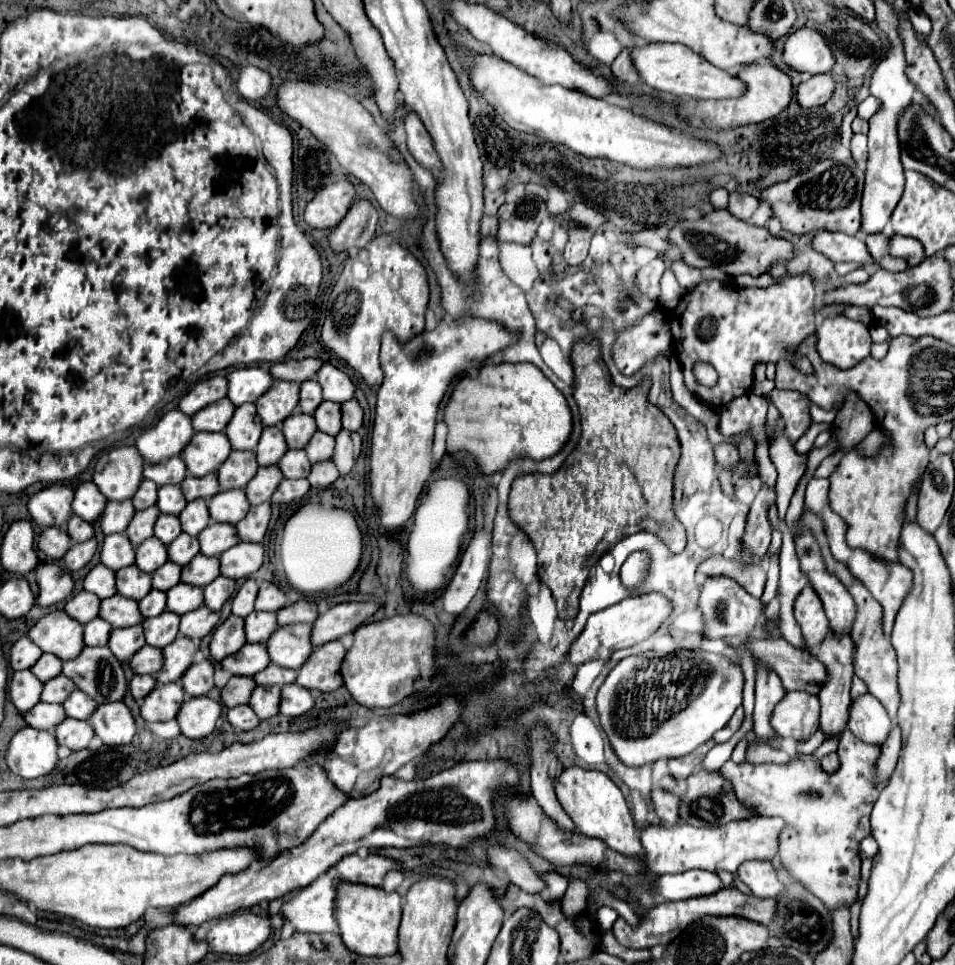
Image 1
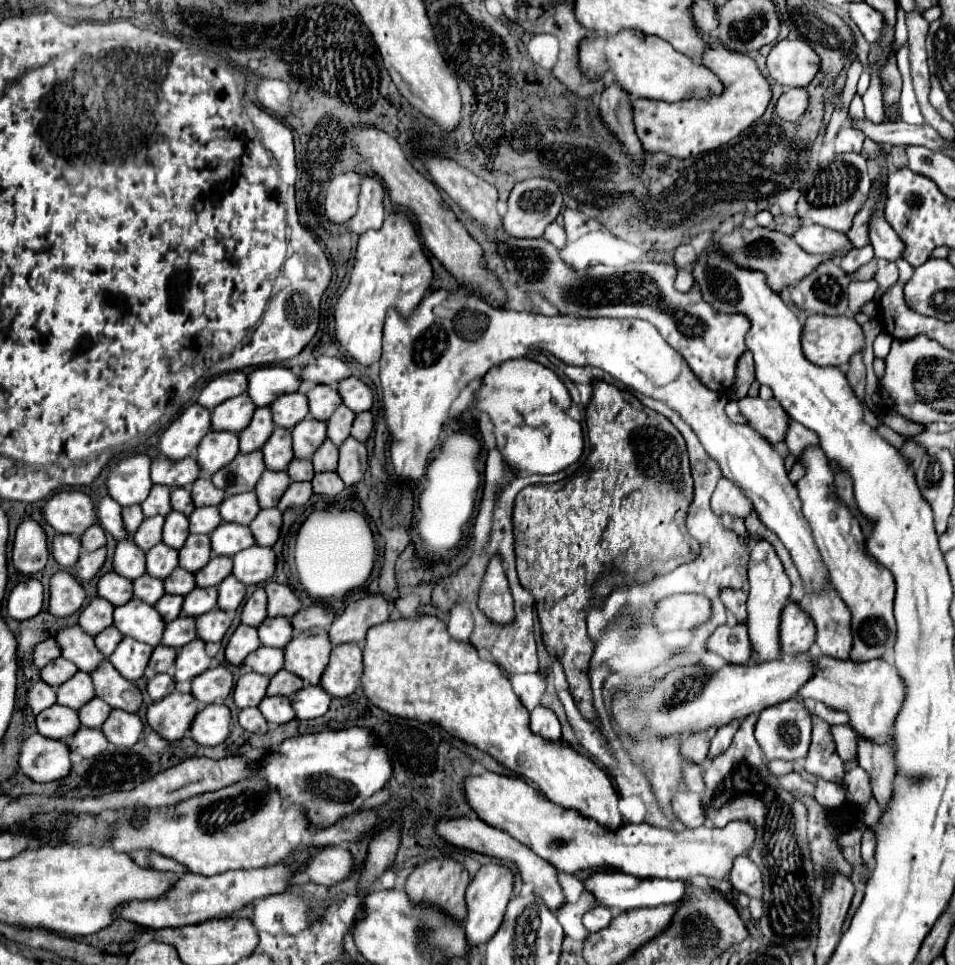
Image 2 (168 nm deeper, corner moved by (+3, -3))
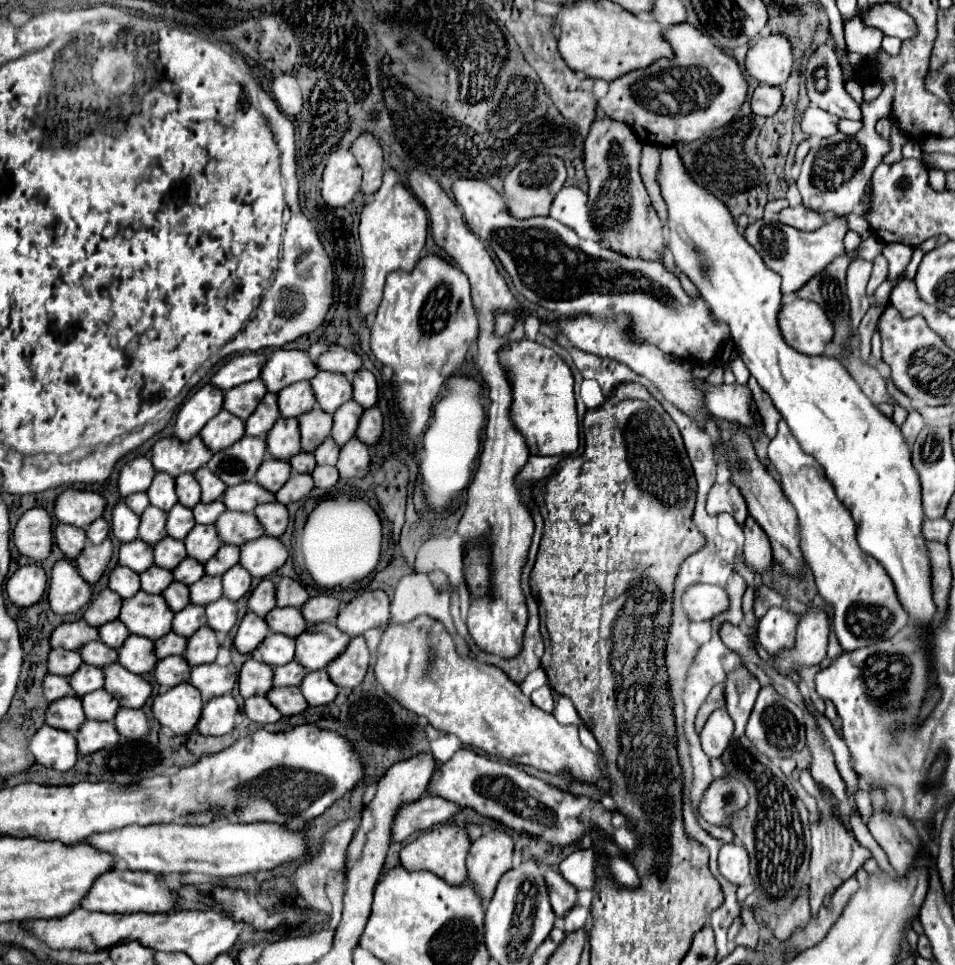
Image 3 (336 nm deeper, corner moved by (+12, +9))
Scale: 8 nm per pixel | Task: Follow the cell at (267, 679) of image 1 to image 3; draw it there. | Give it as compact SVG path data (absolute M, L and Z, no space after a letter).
M288 662L288 664L284 664L284 666L276 666L276 668L274 668L272 684L274 684L274 686L298 686L304 674L306 674L306 670L304 670L300 664Z

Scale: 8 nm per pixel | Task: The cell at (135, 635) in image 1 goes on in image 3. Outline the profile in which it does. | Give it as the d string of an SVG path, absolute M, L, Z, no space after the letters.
M130 634L124 644L118 648L118 664L122 664L132 674L152 672L156 654L152 652L152 642L144 636Z

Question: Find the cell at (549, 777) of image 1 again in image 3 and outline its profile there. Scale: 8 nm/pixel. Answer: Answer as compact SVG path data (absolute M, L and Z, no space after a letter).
M544 684L544 686L542 686L542 688L538 688L536 692L532 692L530 700L532 700L532 704L534 704L534 706L538 706L538 708L540 708L540 710L544 710L544 712L552 712L552 708L554 708L552 690L550 690L550 686L548 686L548 684Z

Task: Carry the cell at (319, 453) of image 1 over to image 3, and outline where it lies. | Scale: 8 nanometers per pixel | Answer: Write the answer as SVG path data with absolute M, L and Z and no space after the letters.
M328 436L328 440L324 440L316 450L314 450L314 458L316 464L336 464L338 460L338 444Z

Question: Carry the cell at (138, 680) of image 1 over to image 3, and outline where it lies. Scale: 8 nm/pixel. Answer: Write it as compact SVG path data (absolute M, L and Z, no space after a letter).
M182 656L162 658L154 666L154 678L162 690L188 680L188 672L190 672L190 668L188 668L188 664L184 664Z

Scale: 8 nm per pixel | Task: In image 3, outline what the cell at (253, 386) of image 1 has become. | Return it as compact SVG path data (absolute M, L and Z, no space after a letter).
M274 350L260 372L260 380L264 382L268 392L280 392L288 384L310 380L316 376L314 360L308 358L306 352L300 350Z

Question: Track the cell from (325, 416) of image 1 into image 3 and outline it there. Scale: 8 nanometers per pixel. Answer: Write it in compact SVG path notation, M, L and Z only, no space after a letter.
M354 400L344 402L336 412L334 412L334 424L332 424L332 432L330 436L336 440L336 444L346 444L348 438L354 436L356 432L356 424L360 420L360 412L364 412L364 408L360 404L356 404Z

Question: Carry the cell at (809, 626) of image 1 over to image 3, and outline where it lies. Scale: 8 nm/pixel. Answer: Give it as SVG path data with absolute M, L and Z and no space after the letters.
M772 606L758 624L758 638L768 654L776 654L784 648L792 648L794 632L800 622L800 614L794 614L782 606Z

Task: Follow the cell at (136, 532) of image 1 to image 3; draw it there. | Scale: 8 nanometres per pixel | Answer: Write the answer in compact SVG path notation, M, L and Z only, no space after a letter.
M148 506L140 516L138 538L144 540L146 544L154 546L158 540L162 540L166 536L164 524L166 524L166 514L156 506Z

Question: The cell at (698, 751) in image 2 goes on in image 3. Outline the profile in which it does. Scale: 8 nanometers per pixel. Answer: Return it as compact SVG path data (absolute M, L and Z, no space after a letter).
M714 686L714 688L712 688L712 692L708 694L708 698L704 700L704 704L700 706L698 716L696 716L694 728L696 728L696 732L698 732L698 734L700 734L700 730L704 728L704 724L706 724L706 720L708 720L708 716L710 716L714 710L722 708L722 706L724 706L724 688L722 688L722 686Z

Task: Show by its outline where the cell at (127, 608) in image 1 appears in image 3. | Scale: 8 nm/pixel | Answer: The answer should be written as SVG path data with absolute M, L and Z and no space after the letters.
M136 592L132 598L122 600L122 610L118 620L132 632L148 640L156 640L170 632L174 612L168 608L162 596Z

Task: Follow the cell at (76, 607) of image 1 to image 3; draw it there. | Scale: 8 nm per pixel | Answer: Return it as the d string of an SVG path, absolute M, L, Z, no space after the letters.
M102 590L86 606L84 620L98 628L110 620L116 620L118 614L120 614L120 596L116 596L116 592L112 590Z

